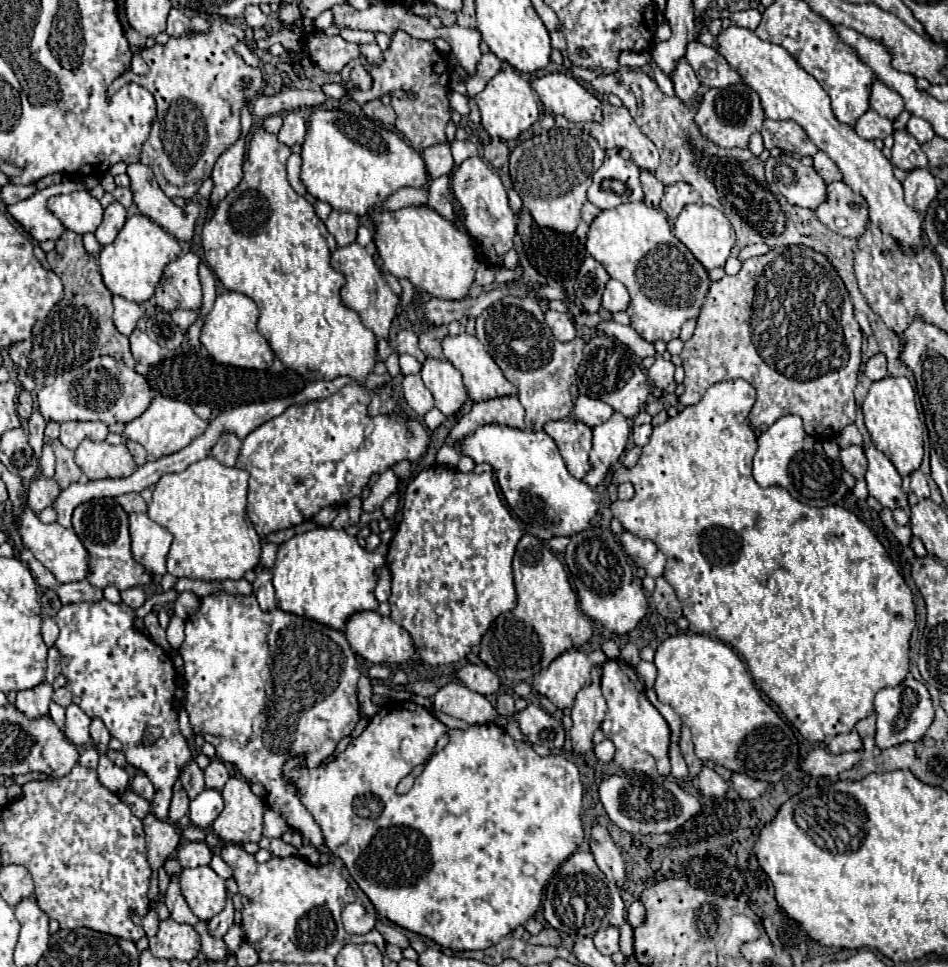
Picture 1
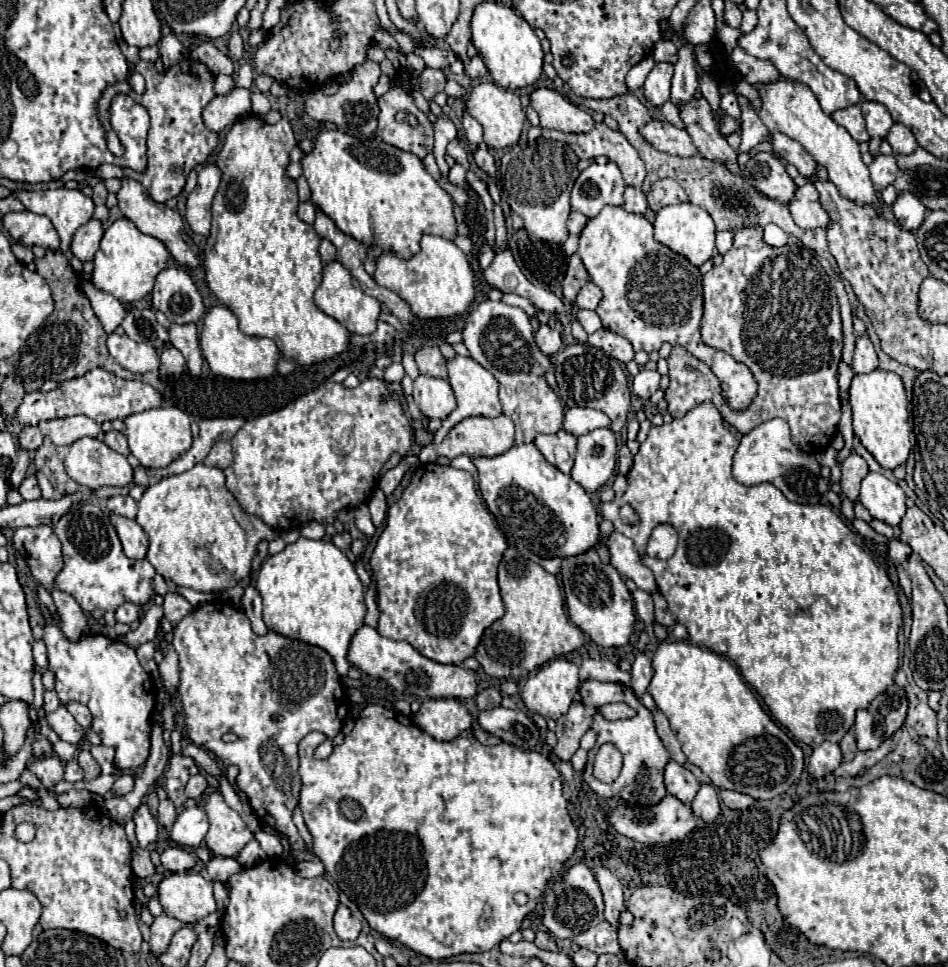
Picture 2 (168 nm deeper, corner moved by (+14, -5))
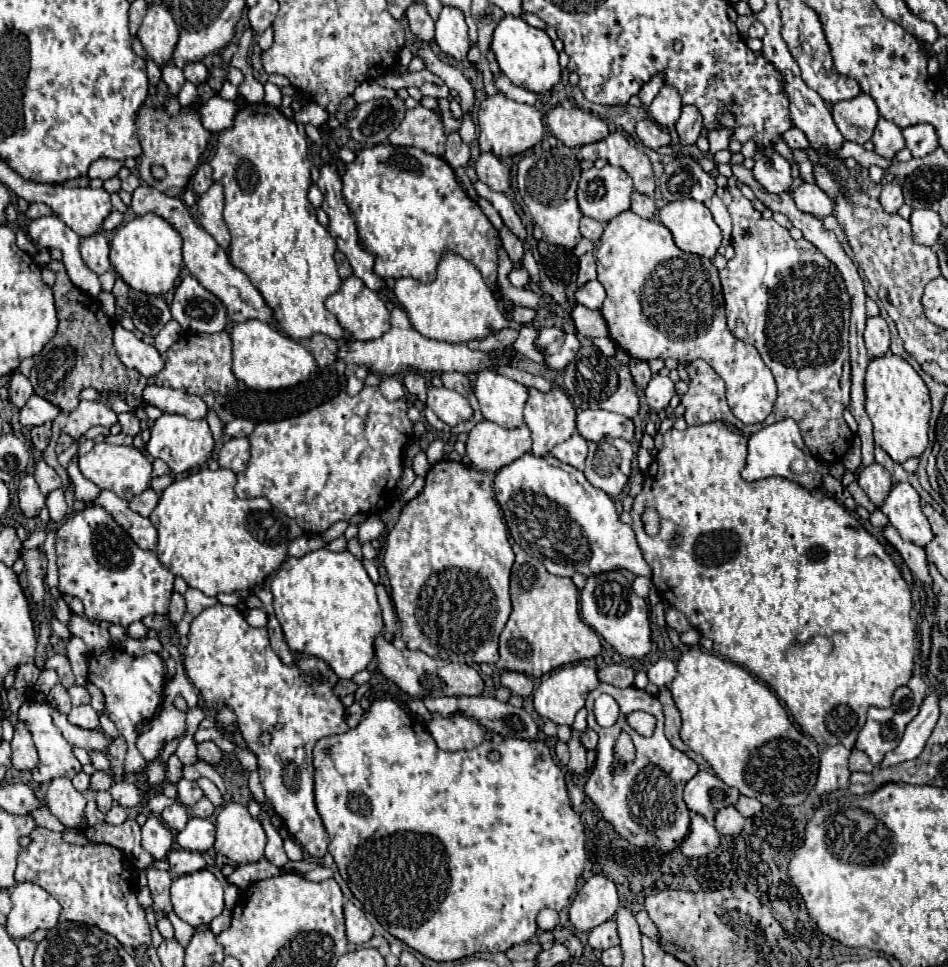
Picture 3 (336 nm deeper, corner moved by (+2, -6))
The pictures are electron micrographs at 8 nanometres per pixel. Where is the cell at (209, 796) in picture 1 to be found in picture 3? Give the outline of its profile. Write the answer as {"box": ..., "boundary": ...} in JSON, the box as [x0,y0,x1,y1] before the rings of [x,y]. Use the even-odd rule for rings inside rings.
{"box":[176,817,216,853],"boundary":[[[192,817],[186,829],[176,835],[176,843],[182,849],[204,853],[214,845],[214,833],[216,833],[216,825],[210,819]]]}

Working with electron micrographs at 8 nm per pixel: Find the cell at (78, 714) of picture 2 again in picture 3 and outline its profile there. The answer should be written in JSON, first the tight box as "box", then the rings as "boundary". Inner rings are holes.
{"box":[68,685,90,705],"boundary":[[[72,685],[68,689],[70,697],[72,697],[72,705],[86,705],[90,703],[90,693],[86,691],[86,687],[78,687],[78,685]]]}

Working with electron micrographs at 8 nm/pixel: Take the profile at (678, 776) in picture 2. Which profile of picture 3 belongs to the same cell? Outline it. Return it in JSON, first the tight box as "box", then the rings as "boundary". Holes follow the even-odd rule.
{"box":[684,769,740,821],"boundary":[[[702,769],[684,785],[684,801],[688,809],[704,815],[708,821],[714,819],[714,813],[720,807],[734,805],[738,795],[740,793],[728,787],[720,777]]]}

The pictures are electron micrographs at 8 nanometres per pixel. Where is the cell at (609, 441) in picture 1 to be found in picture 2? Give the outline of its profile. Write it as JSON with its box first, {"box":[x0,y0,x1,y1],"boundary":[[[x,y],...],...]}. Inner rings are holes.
{"box":[572,428,616,492],"boundary":[[[608,428],[578,438],[572,478],[588,492],[598,492],[616,474],[616,436]]]}

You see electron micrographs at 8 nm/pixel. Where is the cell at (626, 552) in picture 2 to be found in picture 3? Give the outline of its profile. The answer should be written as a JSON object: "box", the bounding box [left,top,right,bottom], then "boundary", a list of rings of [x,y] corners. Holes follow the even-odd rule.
{"box":[494,453,652,579],"boundary":[[[526,453],[496,473],[494,491],[496,491],[496,499],[502,507],[506,525],[508,525],[514,541],[530,557],[542,561],[550,573],[560,575],[560,577],[572,577],[576,571],[580,571],[584,577],[588,577],[588,575],[594,575],[600,571],[628,569],[634,575],[642,575],[648,579],[652,577],[652,571],[650,571],[648,563],[644,561],[642,551],[636,543],[634,531],[630,529],[630,525],[624,525],[618,519],[612,499],[604,491],[592,487],[586,481],[582,471],[558,461],[552,455],[536,457],[532,453]]]}

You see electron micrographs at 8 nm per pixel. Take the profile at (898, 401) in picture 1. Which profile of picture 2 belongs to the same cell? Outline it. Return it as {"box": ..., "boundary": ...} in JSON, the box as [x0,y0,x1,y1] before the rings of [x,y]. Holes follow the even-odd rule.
{"box":[850,370,910,470],"boundary":[[[872,370],[868,374],[856,374],[850,386],[850,406],[854,416],[854,434],[864,448],[878,460],[882,468],[894,470],[906,464],[910,454],[910,424],[908,424],[908,398],[904,382],[898,374],[886,370]]]}

